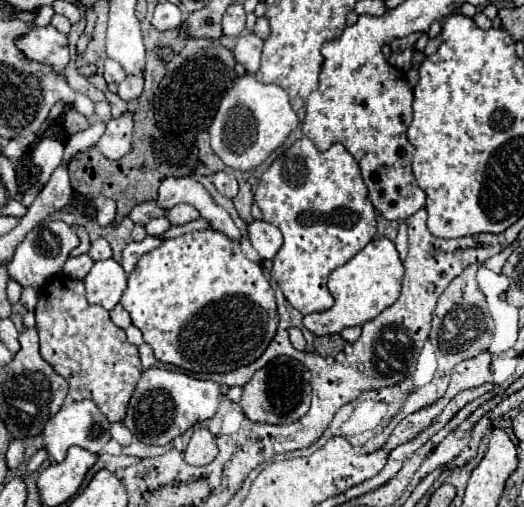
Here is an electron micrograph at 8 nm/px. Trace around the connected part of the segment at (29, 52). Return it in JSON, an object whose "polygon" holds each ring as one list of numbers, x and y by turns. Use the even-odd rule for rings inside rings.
{"polygon":[[52,25,42,29,32,29,30,33,22,35,18,39,18,47,28,59,50,63,58,73,68,63,68,39,66,35,58,33]]}

